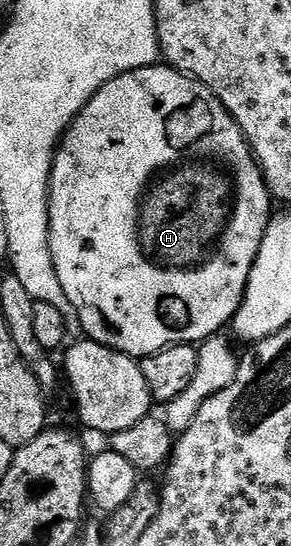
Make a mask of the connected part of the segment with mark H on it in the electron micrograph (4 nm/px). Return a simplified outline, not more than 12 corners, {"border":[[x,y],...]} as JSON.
{"border":[[167,64],[64,132],[50,252],[137,360],[235,318],[274,217]]}

